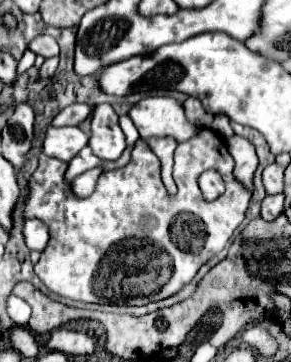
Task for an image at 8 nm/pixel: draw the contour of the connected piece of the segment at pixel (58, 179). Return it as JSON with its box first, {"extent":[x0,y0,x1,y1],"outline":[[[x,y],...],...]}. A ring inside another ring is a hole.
{"extent":[23,129,251,305],"outline":[[[201,129],[197,137],[177,145],[173,167],[173,181],[177,185],[175,195],[167,193],[159,175],[159,159],[141,139],[131,153],[129,165],[101,173],[97,189],[85,199],[77,197],[71,191],[69,181],[65,179],[67,167],[69,165],[65,165],[63,161],[45,157],[45,153],[39,155],[39,167],[27,183],[29,197],[23,207],[23,217],[39,219],[49,227],[49,243],[41,253],[39,263],[35,265],[37,277],[49,291],[85,303],[147,305],[179,293],[197,275],[199,267],[227,245],[233,231],[245,219],[245,211],[251,199],[251,191],[239,185],[233,177],[233,163],[227,147],[211,129]],[[207,169],[217,169],[226,185],[225,193],[211,202],[203,199],[197,185],[199,175]]]}

